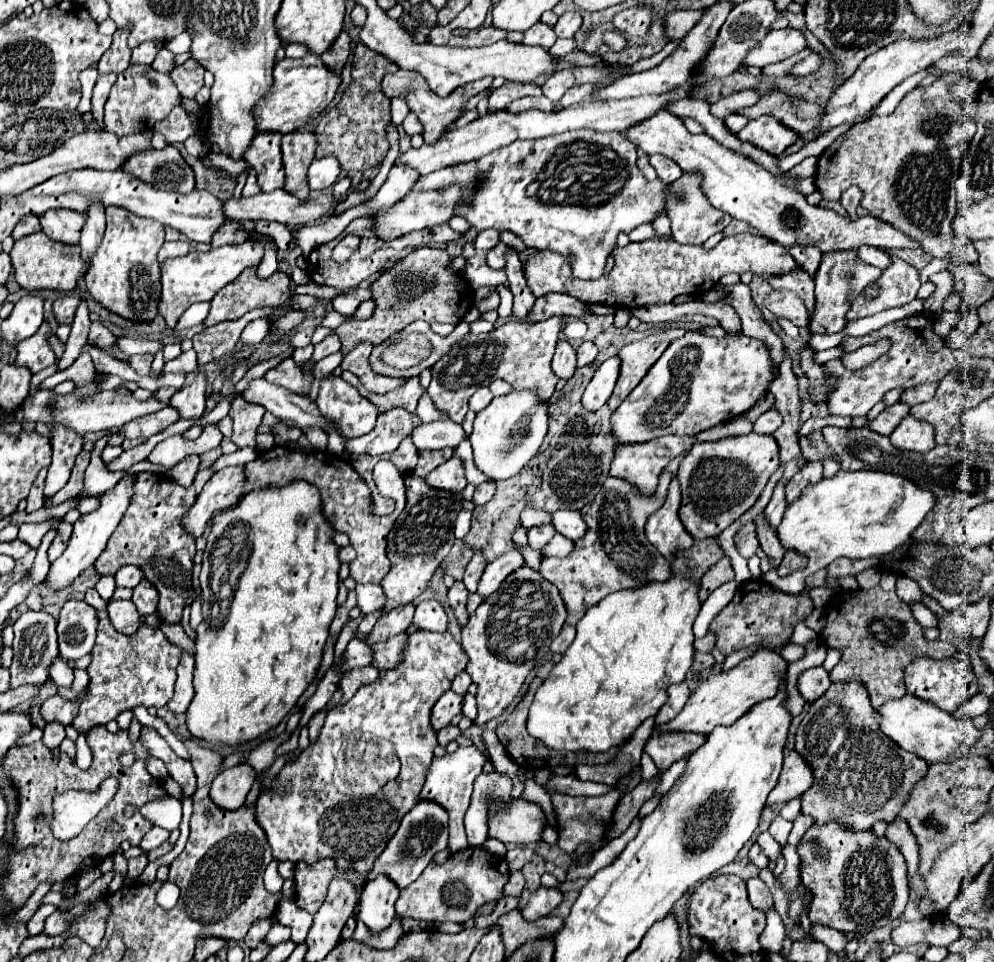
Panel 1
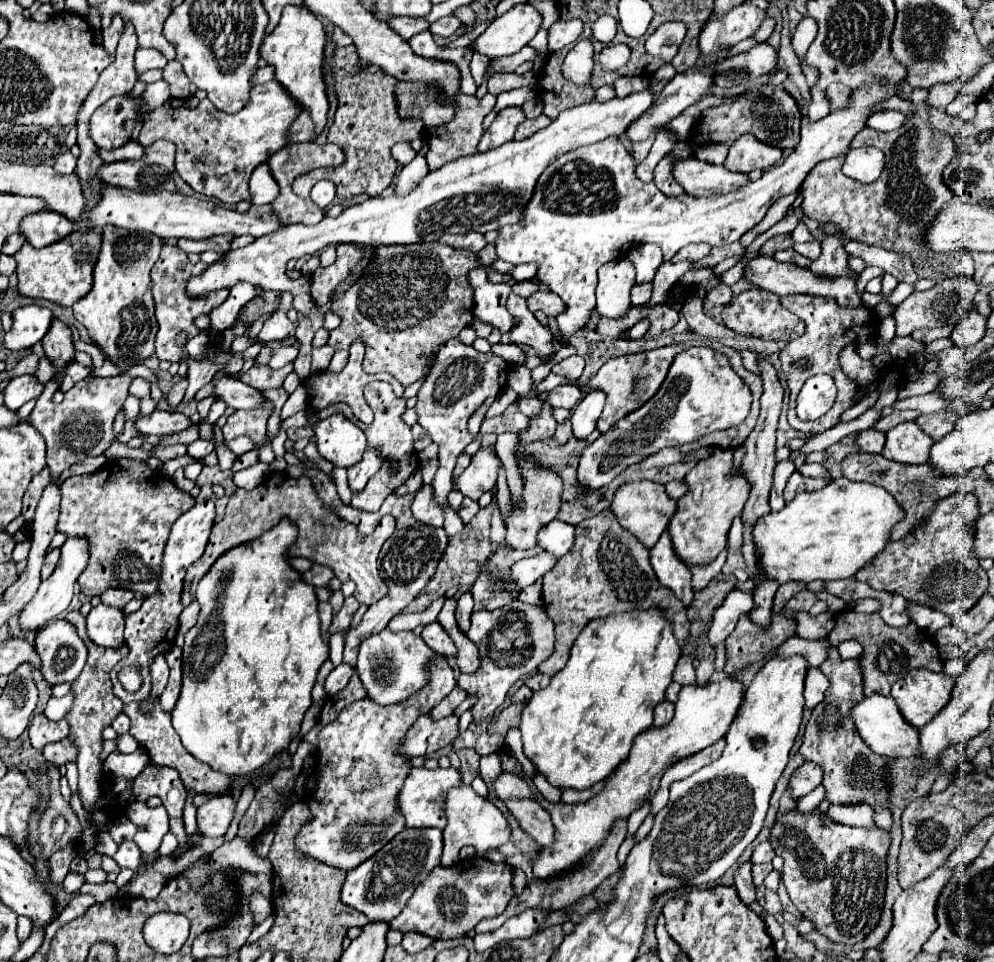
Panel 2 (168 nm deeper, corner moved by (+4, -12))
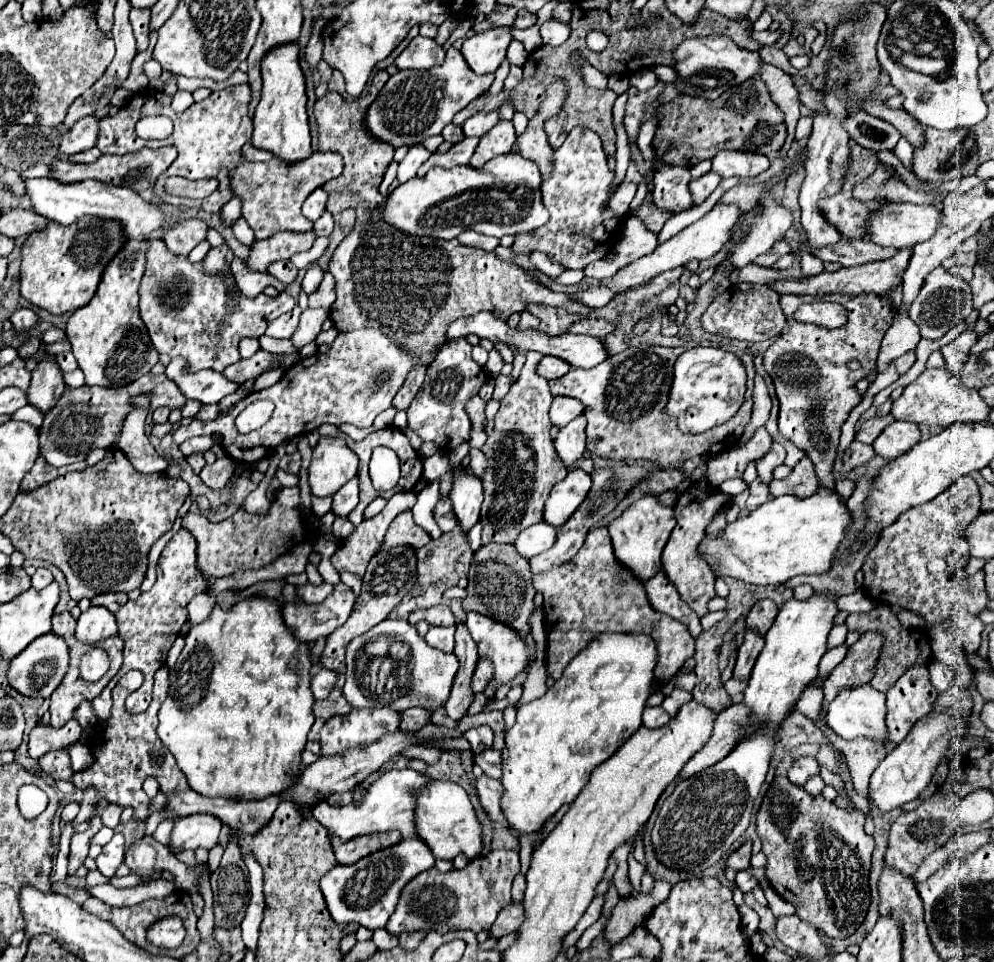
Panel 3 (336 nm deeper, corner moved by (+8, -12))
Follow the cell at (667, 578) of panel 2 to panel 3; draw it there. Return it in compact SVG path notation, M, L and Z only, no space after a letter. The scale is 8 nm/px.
M659 570L655 574L655 578L649 578L649 582L645 584L647 588L647 596L649 596L649 602L655 610L663 612L663 614L669 614L671 618L683 622L691 636L699 636L701 632L701 622L697 618L697 614L693 614L693 610L689 610L689 606L685 604L685 600L677 594L677 588L665 578L665 572Z

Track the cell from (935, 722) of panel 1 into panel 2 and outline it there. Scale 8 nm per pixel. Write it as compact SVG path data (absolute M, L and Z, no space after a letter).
M871 694L865 696L861 702L857 702L851 712L849 712L851 722L855 724L855 730L863 738L863 742L879 756L889 756L889 758L915 758L919 754L919 738L917 738L917 728L909 726L899 710L897 704L891 696L881 696L881 694Z

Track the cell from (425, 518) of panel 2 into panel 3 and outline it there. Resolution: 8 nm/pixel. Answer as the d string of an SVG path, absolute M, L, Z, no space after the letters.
M411 510L401 512L389 526L387 534L385 534L385 542L379 548L381 550L391 550L393 546L413 546L413 548L421 548L427 542L431 542L429 534L425 534L425 530L421 530L415 522L413 522L413 514Z

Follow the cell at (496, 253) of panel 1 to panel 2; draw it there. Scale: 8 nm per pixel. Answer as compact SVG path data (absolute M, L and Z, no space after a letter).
M529 262L529 264L517 266L517 268L511 272L511 276L513 276L515 280L519 280L519 282L521 282L521 280L531 280L531 278L535 278L537 270L539 270L537 262Z

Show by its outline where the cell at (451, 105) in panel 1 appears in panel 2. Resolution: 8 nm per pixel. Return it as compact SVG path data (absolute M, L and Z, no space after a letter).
M458 93L452 100L457 104L457 114L453 118L453 122L445 124L445 126L439 126L435 132L433 130L427 130L425 132L425 142L429 144L429 152L427 152L427 164L429 164L429 170L437 170L441 168L445 162L451 162L455 158L461 158L461 156L471 156L477 152L477 146L485 128L483 128L483 118L495 108L496 97L491 94L485 94L483 100L479 98L471 98L471 96L465 96L463 93Z

